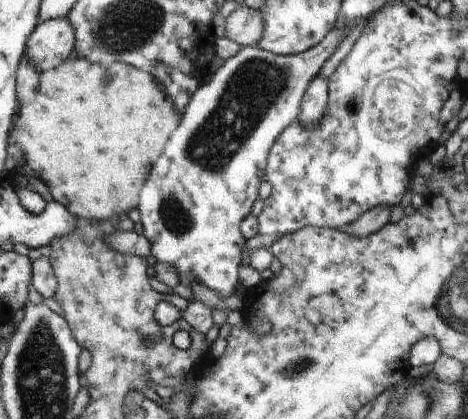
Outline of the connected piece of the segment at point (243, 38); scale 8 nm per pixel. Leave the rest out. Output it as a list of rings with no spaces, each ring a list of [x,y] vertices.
[[[238,5],[226,19],[225,37],[240,46],[256,46],[264,34],[264,20],[260,10]]]

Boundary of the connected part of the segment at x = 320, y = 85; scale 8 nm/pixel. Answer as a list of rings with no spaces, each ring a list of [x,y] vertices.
[[[316,75],[306,89],[298,114],[302,128],[318,124],[326,112],[328,100],[328,81]]]

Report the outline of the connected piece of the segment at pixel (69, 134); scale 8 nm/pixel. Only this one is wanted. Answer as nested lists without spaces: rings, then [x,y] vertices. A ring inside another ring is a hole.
[[[82,58],[75,60],[65,60],[64,63],[60,63],[54,70],[50,72],[44,72],[39,76],[38,94],[36,94],[36,100],[30,102],[30,104],[21,105],[22,110],[18,112],[18,120],[14,123],[14,138],[16,138],[16,144],[22,148],[25,162],[34,170],[34,174],[37,178],[42,180],[52,198],[58,204],[61,204],[71,212],[74,217],[83,218],[86,220],[110,220],[110,218],[124,218],[130,210],[137,208],[140,203],[140,194],[142,188],[145,187],[146,180],[150,176],[150,170],[154,166],[154,162],[160,158],[162,150],[164,150],[164,144],[168,142],[170,135],[182,120],[183,112],[178,112],[172,104],[172,100],[168,98],[167,94],[162,91],[161,86],[154,77],[147,72],[144,72],[138,68],[129,64],[122,64],[122,62],[114,62],[114,64],[90,64]]]

